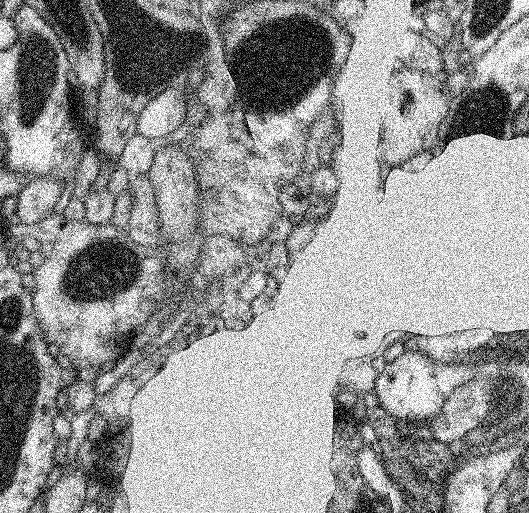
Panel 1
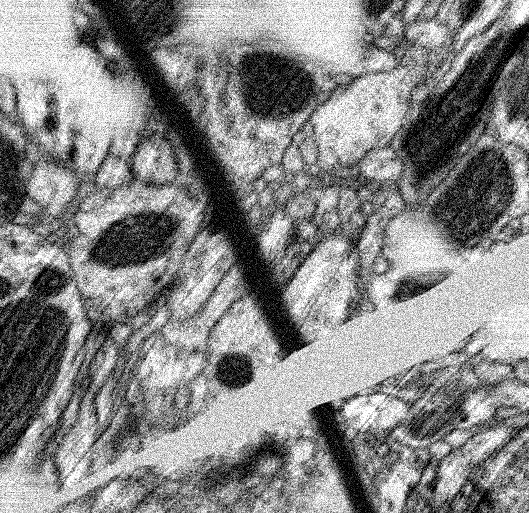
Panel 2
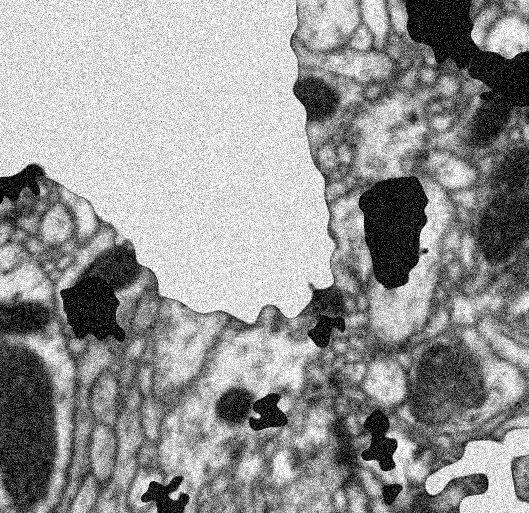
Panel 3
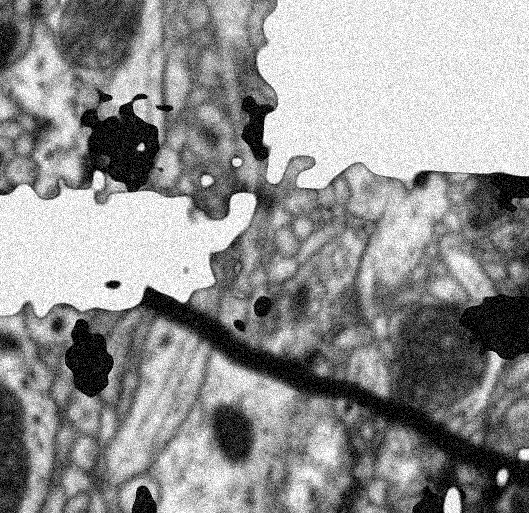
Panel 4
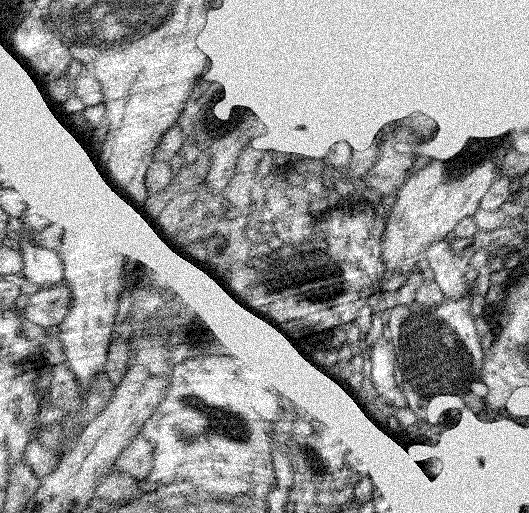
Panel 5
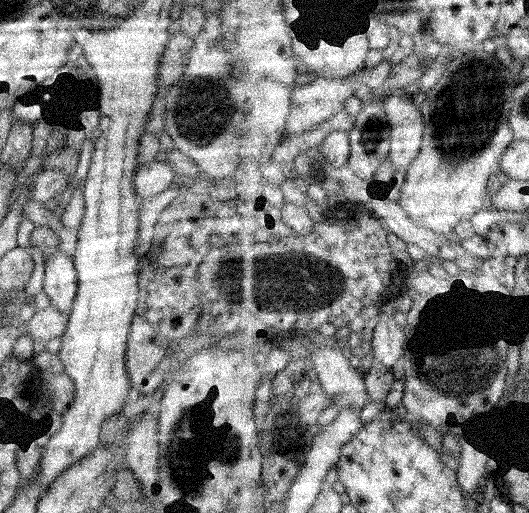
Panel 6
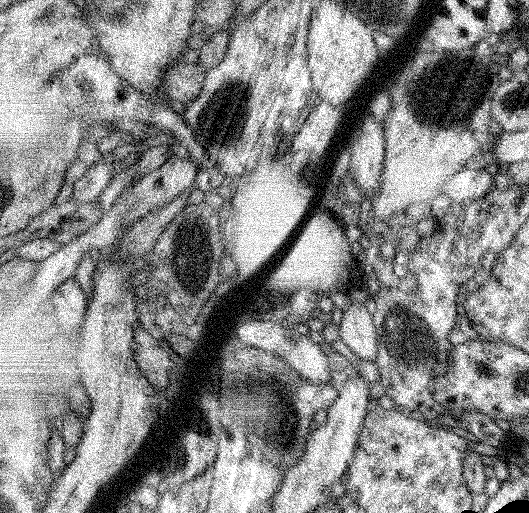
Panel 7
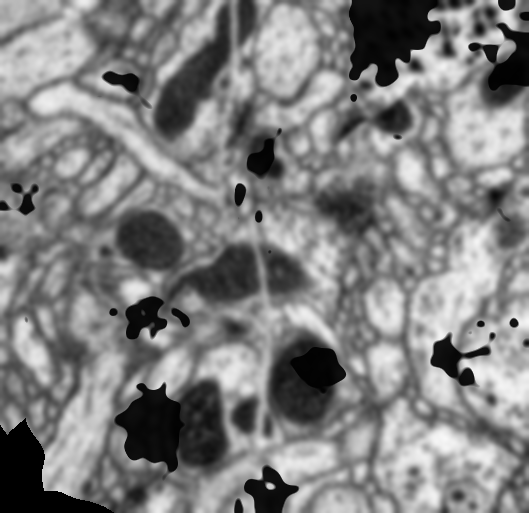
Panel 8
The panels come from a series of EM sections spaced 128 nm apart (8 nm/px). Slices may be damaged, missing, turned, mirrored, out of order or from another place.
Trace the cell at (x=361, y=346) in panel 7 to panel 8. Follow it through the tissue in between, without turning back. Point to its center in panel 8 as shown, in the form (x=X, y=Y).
(x=385, y=301)

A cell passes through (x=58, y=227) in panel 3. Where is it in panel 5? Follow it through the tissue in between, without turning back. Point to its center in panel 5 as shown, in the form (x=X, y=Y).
(x=5, y=261)

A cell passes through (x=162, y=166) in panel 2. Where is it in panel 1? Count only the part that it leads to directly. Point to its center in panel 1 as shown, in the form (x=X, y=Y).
(x=99, y=207)

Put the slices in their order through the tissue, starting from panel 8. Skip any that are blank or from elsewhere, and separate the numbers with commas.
8, 7, 6, 5, 4, 3, 2, 1

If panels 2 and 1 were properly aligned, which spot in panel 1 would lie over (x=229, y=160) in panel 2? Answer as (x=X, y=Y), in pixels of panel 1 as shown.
(x=245, y=180)

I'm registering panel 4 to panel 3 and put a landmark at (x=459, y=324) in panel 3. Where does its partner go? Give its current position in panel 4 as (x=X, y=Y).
(x=447, y=286)

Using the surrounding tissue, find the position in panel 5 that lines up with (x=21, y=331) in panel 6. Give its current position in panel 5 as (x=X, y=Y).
(x=10, y=319)

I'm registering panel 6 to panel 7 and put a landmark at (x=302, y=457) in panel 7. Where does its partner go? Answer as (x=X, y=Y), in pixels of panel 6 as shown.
(x=304, y=460)

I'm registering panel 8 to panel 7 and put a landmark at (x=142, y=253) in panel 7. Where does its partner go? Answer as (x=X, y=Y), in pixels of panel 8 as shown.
(x=106, y=247)

